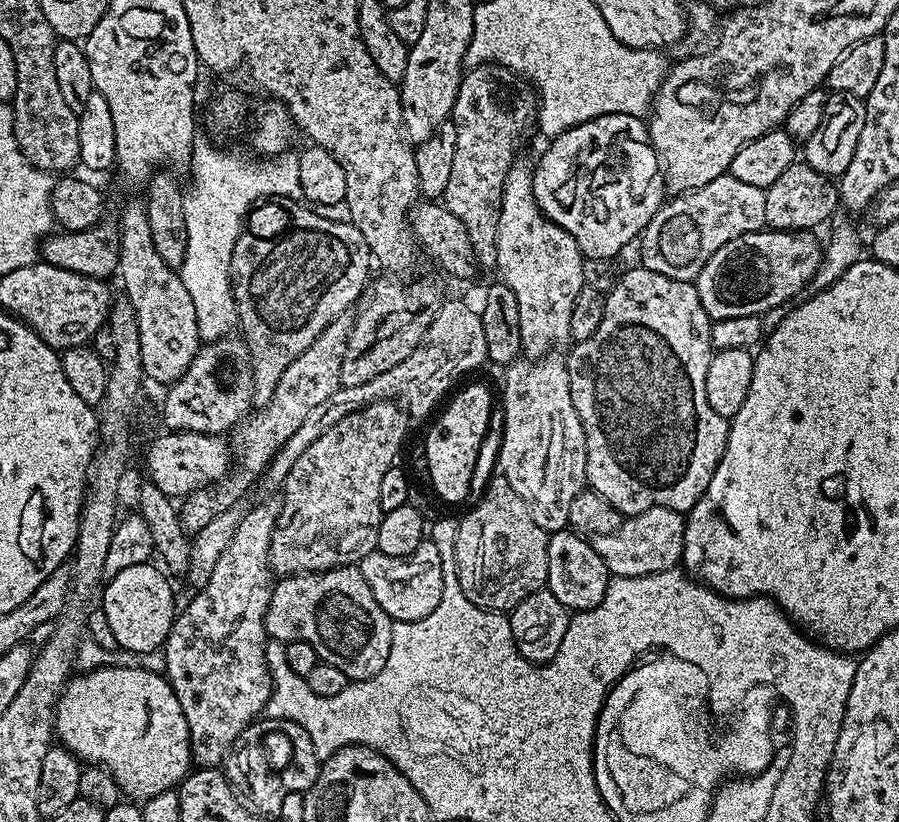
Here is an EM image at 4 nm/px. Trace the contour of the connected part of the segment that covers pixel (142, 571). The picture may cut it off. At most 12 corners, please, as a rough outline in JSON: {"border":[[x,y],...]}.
{"border":[[149,562],[103,585],[117,649],[163,649],[178,615]]}

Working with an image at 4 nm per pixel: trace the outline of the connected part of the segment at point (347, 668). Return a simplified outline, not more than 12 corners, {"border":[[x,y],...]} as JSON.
{"border":[[359,567],[285,576],[264,623],[349,681],[386,666],[394,621]]}

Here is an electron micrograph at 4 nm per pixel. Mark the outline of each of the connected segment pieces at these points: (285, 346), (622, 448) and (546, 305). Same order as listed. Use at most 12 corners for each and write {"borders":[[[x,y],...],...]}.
{"borders":[[[296,198],[244,218],[232,297],[252,399],[366,291],[352,223]],[[619,273],[567,353],[586,484],[689,513],[726,450],[695,283]],[[532,168],[502,190],[495,271],[525,357],[569,343],[580,242],[540,212]]]}

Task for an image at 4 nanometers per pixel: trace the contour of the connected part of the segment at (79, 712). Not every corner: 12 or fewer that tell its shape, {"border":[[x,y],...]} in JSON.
{"border":[[115,662],[73,675],[55,739],[129,801],[194,761],[168,677]]}

